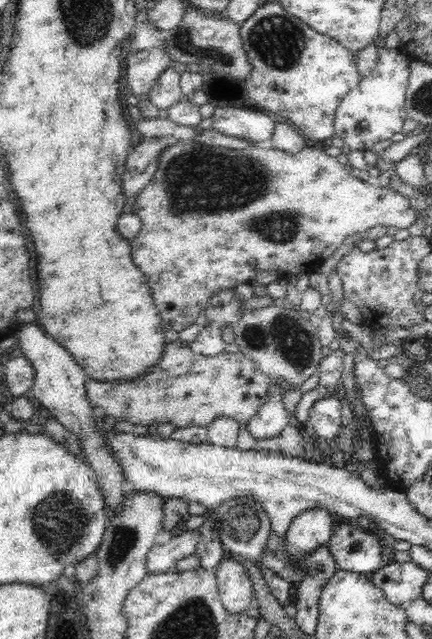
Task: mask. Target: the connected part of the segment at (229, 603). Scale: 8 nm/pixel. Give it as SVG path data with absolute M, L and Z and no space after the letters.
M227 556L218 565L215 575L224 609L238 614L248 611L254 595L253 582L239 561L234 556Z

